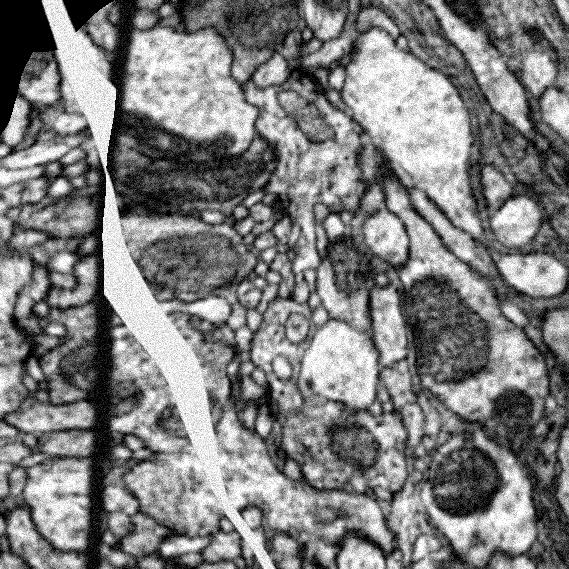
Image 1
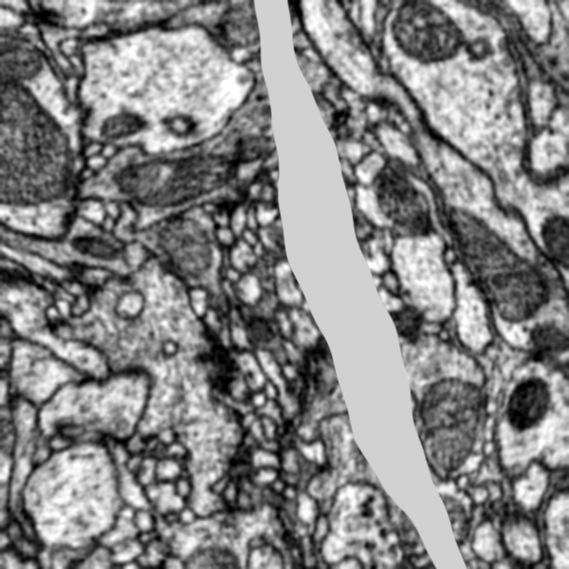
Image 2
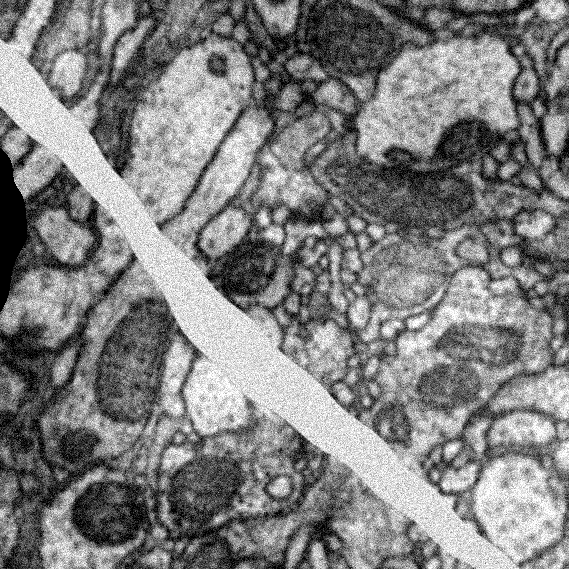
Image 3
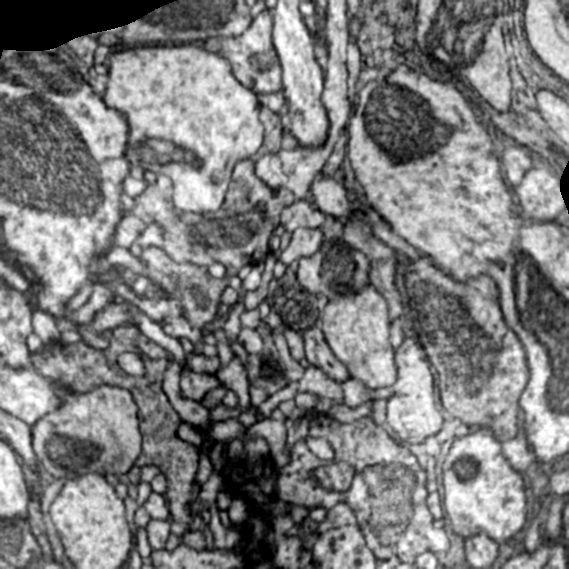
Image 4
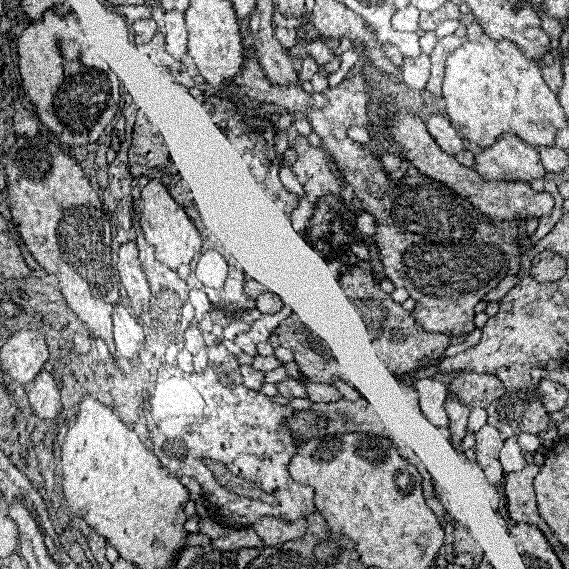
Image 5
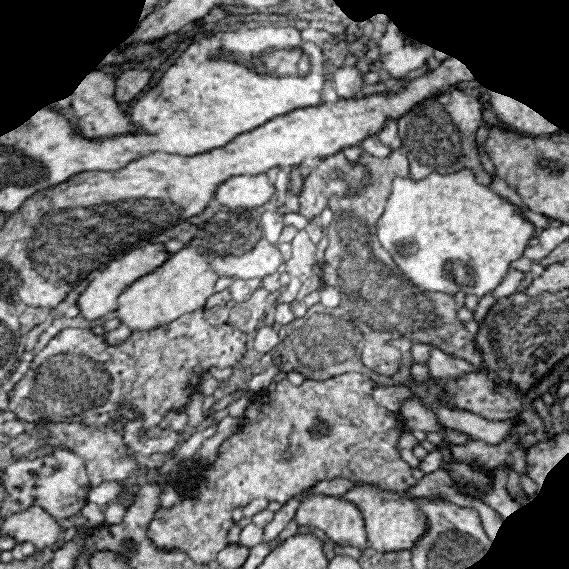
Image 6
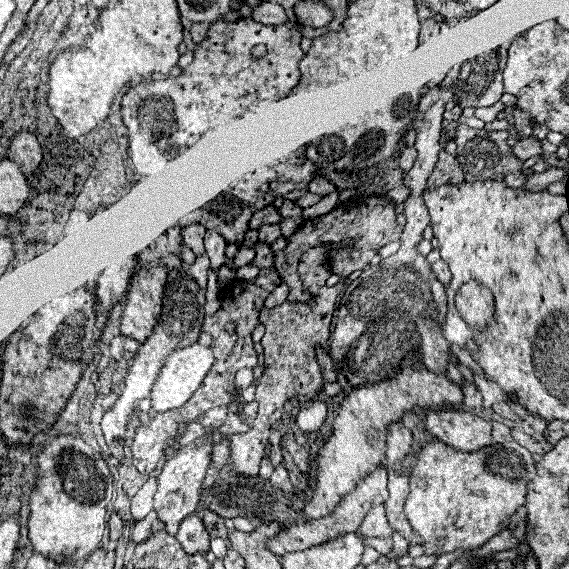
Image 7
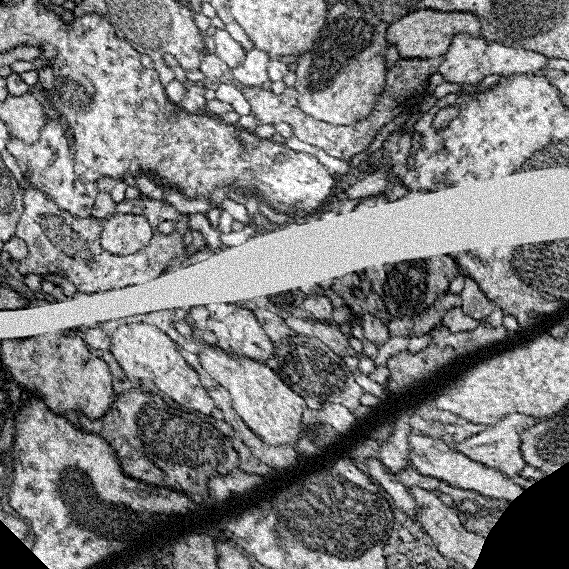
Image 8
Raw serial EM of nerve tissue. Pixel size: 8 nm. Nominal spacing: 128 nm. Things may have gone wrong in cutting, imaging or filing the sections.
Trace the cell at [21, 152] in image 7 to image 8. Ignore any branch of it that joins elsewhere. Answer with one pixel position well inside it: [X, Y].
[234, 564]

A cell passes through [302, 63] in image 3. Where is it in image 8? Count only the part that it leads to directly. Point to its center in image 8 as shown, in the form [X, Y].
[465, 429]

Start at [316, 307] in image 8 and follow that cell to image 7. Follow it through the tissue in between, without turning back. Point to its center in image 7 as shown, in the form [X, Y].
[279, 296]

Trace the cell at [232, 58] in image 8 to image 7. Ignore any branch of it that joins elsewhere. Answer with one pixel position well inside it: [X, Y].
[377, 525]

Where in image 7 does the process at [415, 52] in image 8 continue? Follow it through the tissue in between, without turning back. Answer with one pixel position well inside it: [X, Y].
[359, 436]

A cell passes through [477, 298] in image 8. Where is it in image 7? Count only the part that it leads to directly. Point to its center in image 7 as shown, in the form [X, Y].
[528, 148]

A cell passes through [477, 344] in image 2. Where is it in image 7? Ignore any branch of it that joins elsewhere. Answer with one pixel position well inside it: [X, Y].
[145, 299]

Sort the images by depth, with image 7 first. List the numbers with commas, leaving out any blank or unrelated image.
7, 5, 1, 3, 6, 2, 4, 8

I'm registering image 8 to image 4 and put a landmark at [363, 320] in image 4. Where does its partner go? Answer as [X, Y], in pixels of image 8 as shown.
[256, 394]

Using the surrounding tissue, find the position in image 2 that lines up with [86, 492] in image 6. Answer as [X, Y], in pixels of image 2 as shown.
[318, 522]

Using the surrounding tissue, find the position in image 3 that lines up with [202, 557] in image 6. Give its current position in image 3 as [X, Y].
[397, 547]

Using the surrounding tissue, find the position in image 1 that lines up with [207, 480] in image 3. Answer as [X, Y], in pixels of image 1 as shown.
[362, 445]

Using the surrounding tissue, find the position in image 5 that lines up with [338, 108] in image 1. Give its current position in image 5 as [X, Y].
[184, 484]

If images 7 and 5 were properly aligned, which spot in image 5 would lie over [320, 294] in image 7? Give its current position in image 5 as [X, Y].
[365, 273]

